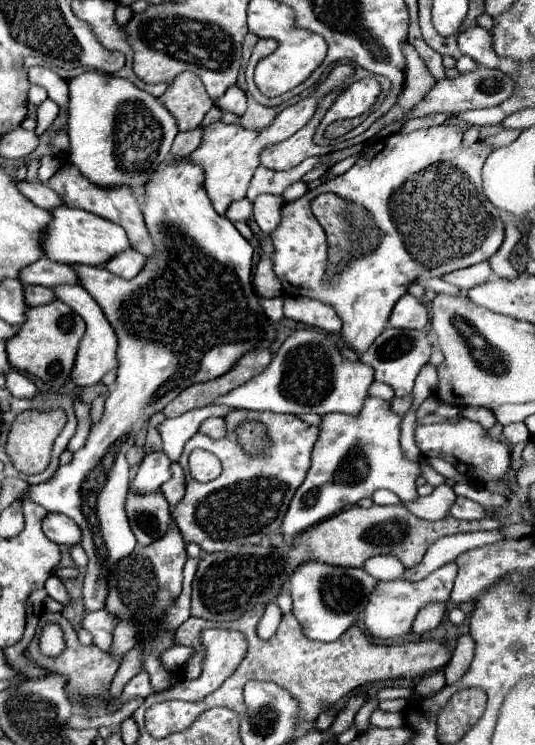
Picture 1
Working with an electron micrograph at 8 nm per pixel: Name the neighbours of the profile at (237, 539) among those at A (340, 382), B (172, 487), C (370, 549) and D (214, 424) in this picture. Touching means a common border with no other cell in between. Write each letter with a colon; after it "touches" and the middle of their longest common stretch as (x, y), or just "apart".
A: touches (265, 410)
B: touches (184, 483)
C: touches (252, 544)
D: touches (214, 437)

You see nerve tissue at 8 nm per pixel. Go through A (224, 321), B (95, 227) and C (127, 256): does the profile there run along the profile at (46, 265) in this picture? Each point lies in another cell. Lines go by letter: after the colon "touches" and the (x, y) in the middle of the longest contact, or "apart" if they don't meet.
A: touches (75, 272)
B: touches (55, 261)
C: apart

